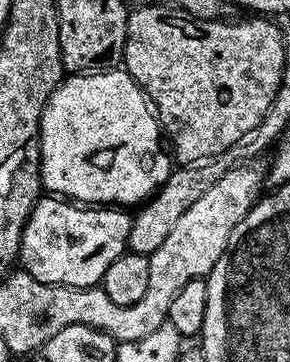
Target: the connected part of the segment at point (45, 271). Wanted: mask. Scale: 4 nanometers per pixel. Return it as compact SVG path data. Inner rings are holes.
M51 194L41 195L22 234L18 260L23 271L43 284L97 287L110 262L128 248L132 216L124 212L116 206L81 206Z

